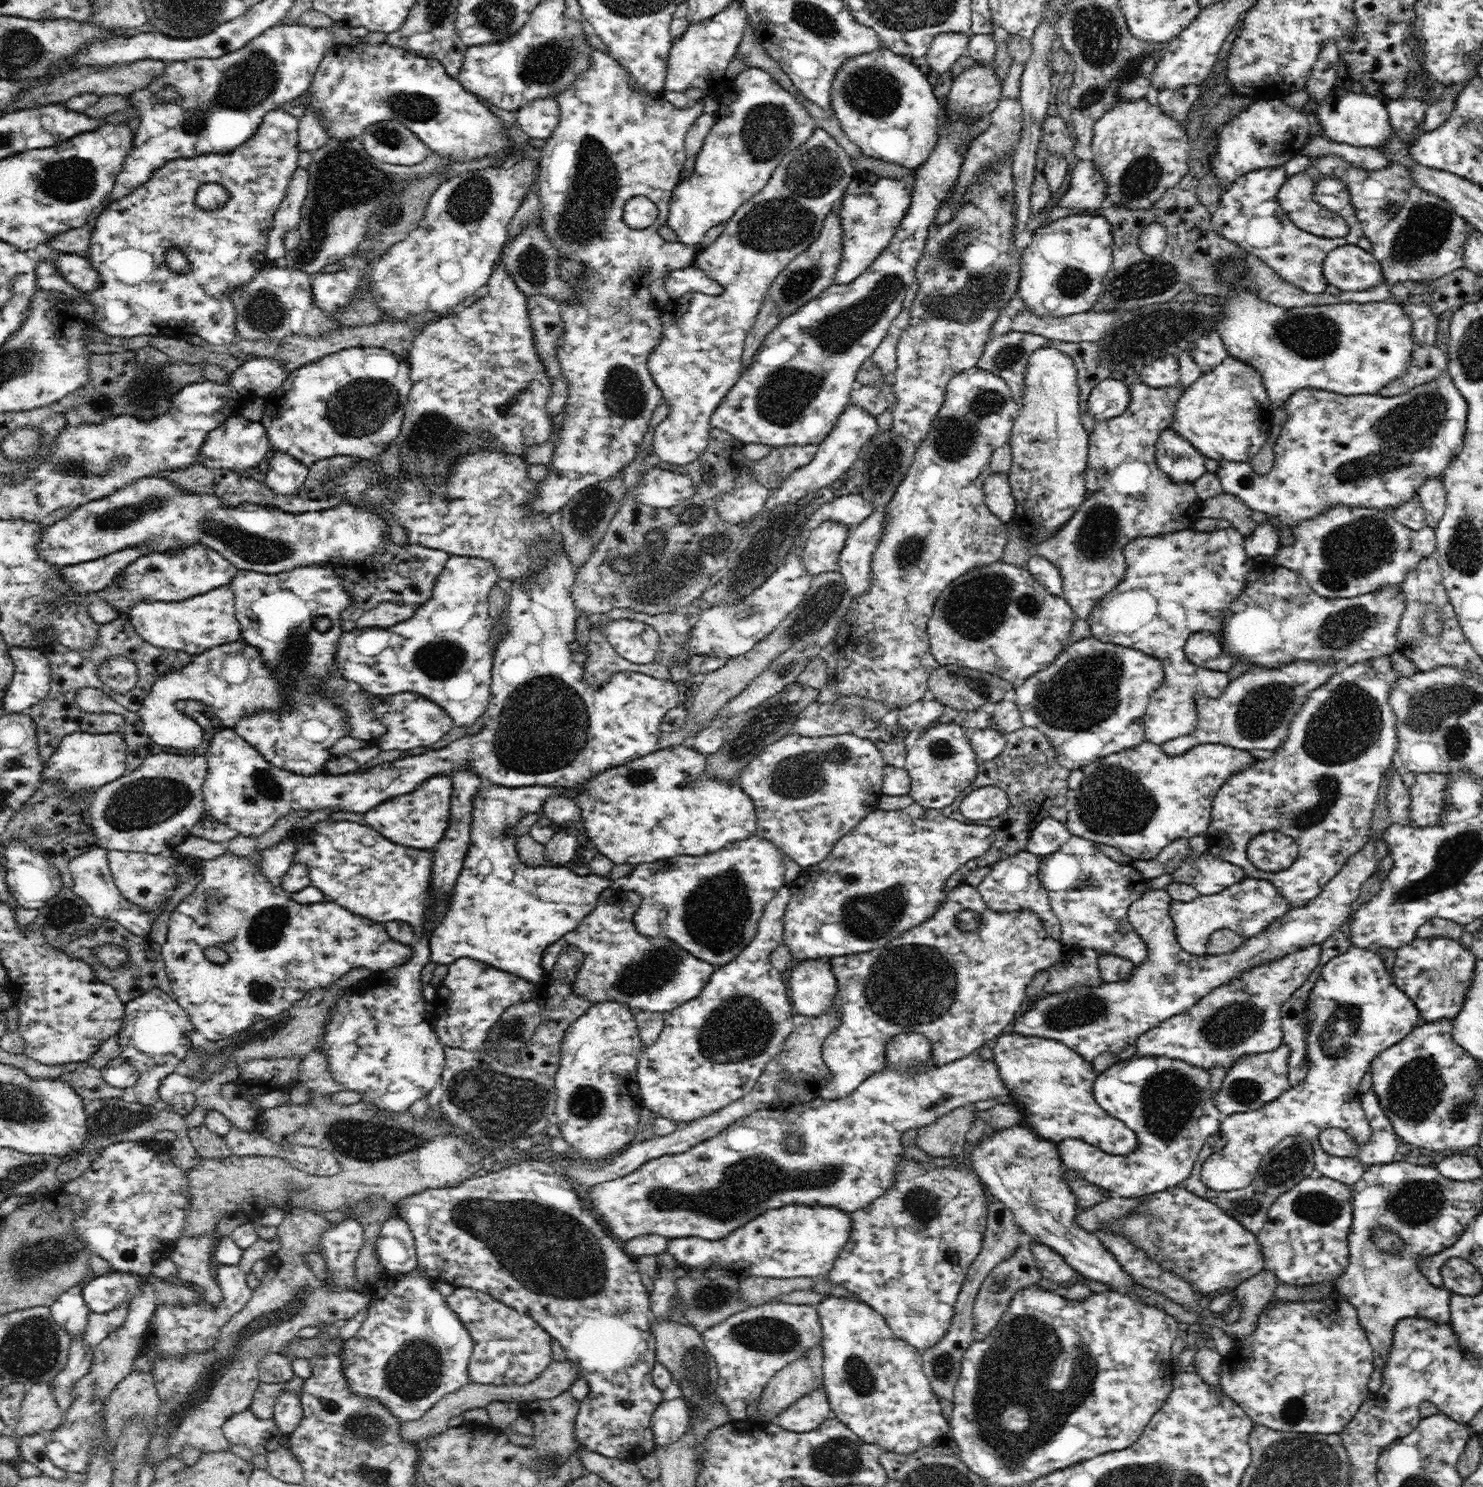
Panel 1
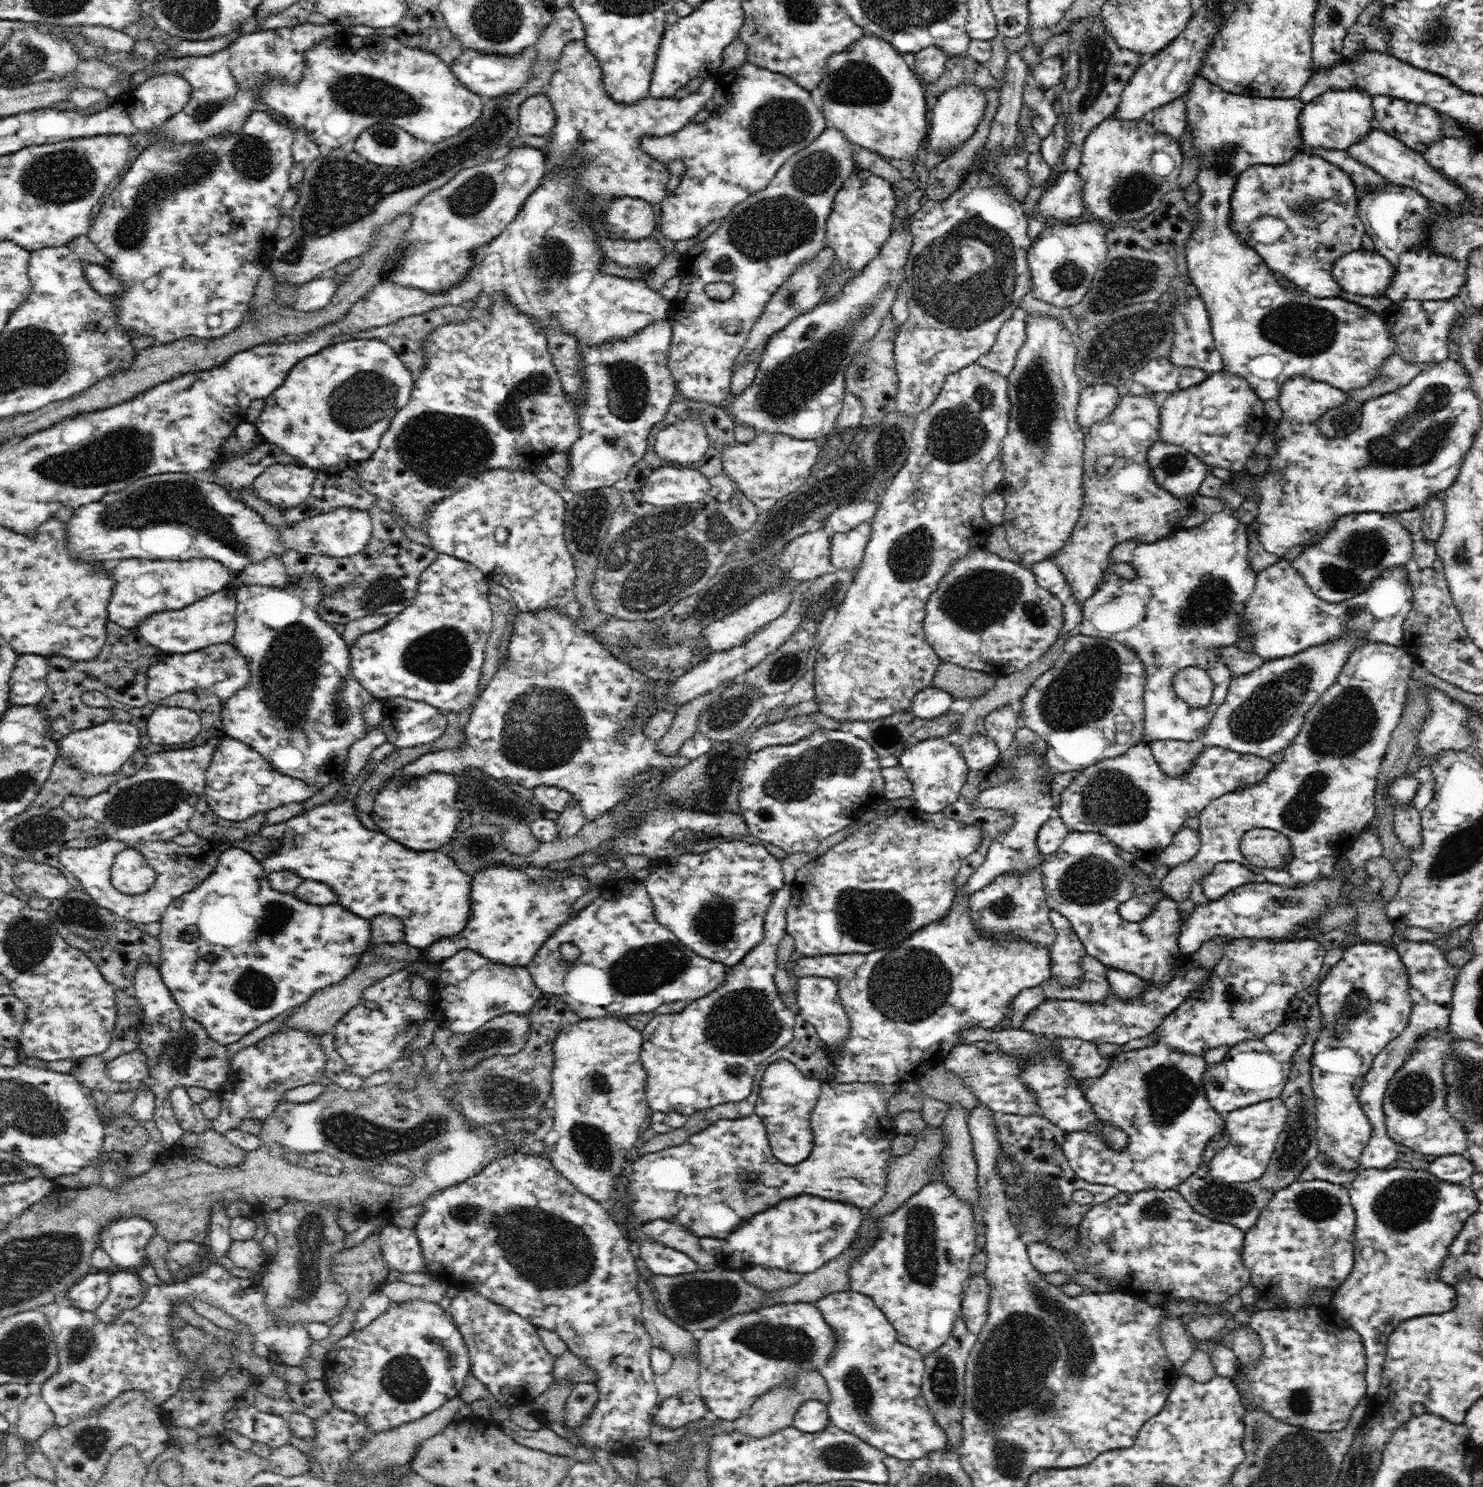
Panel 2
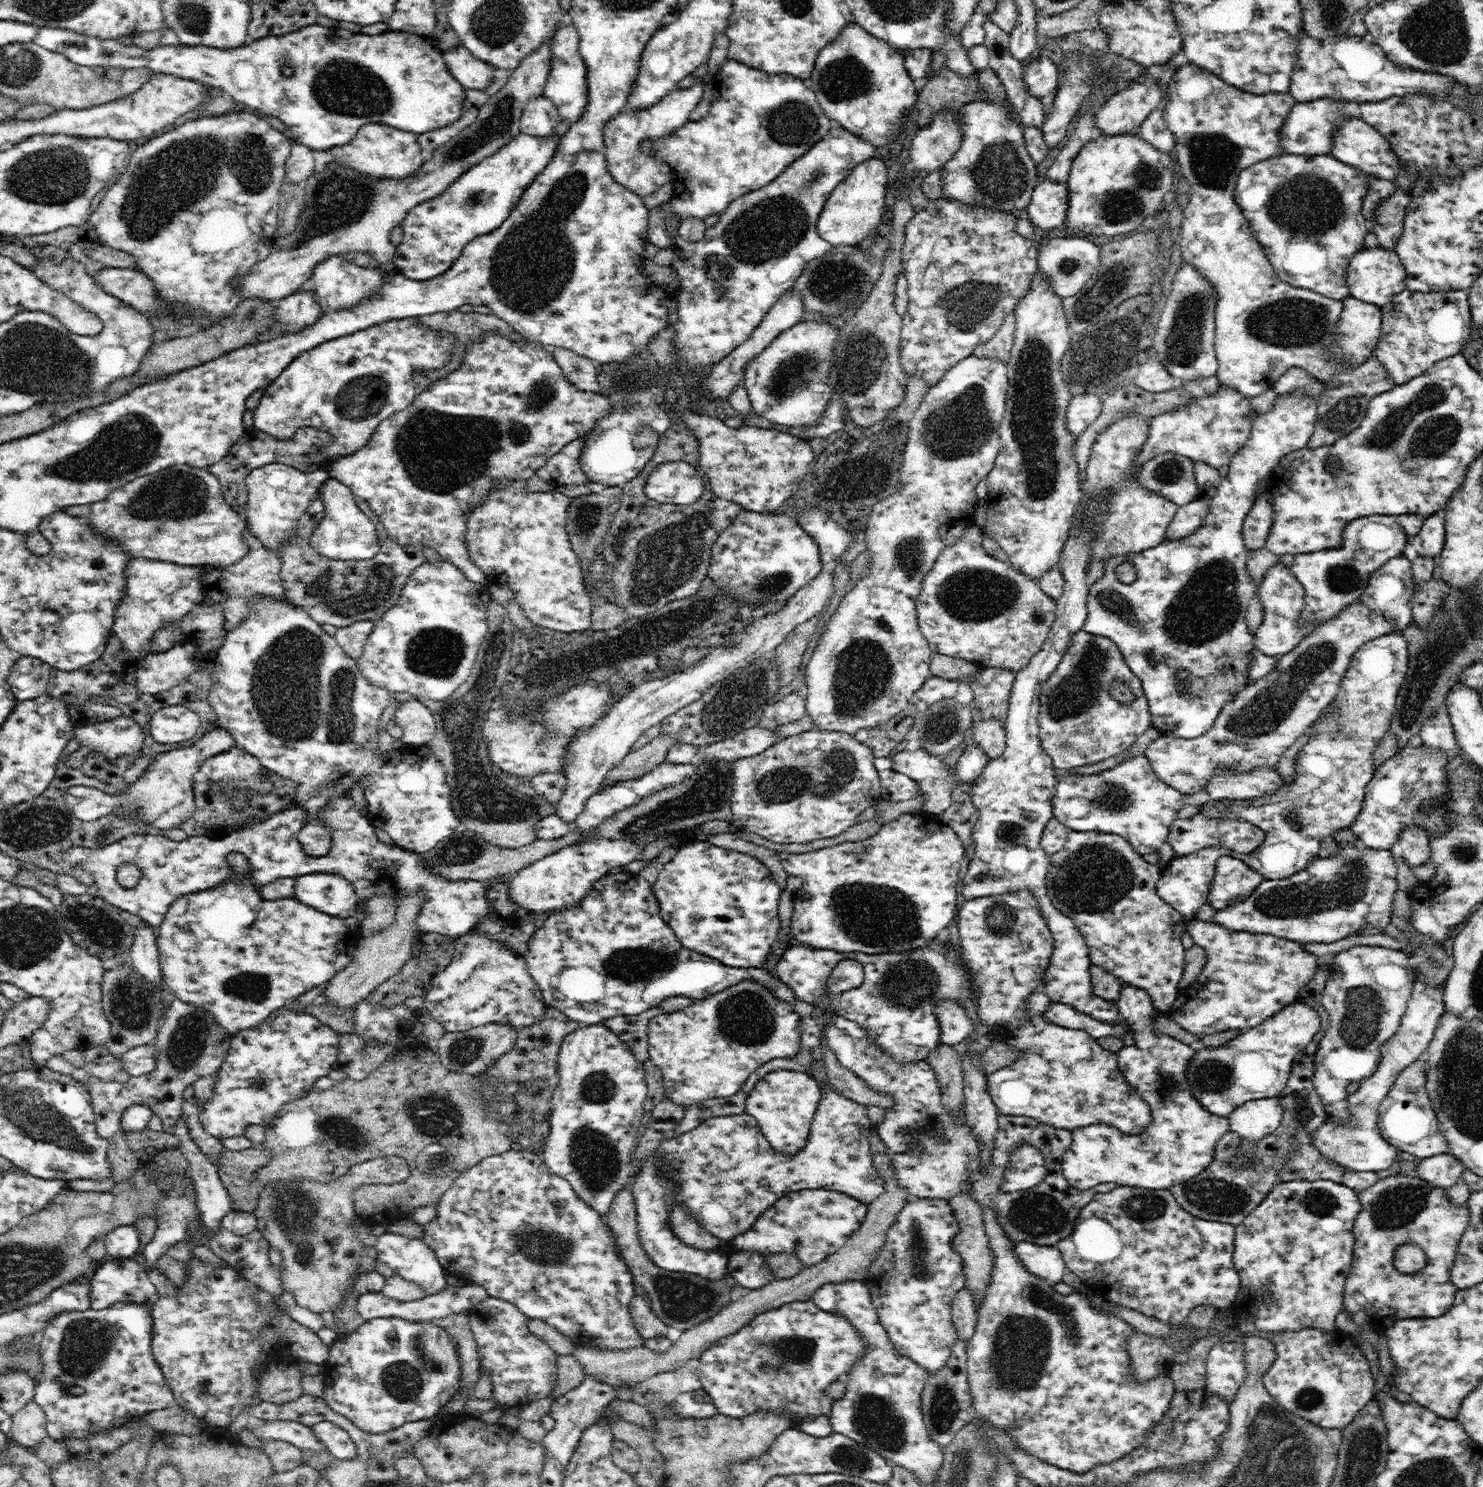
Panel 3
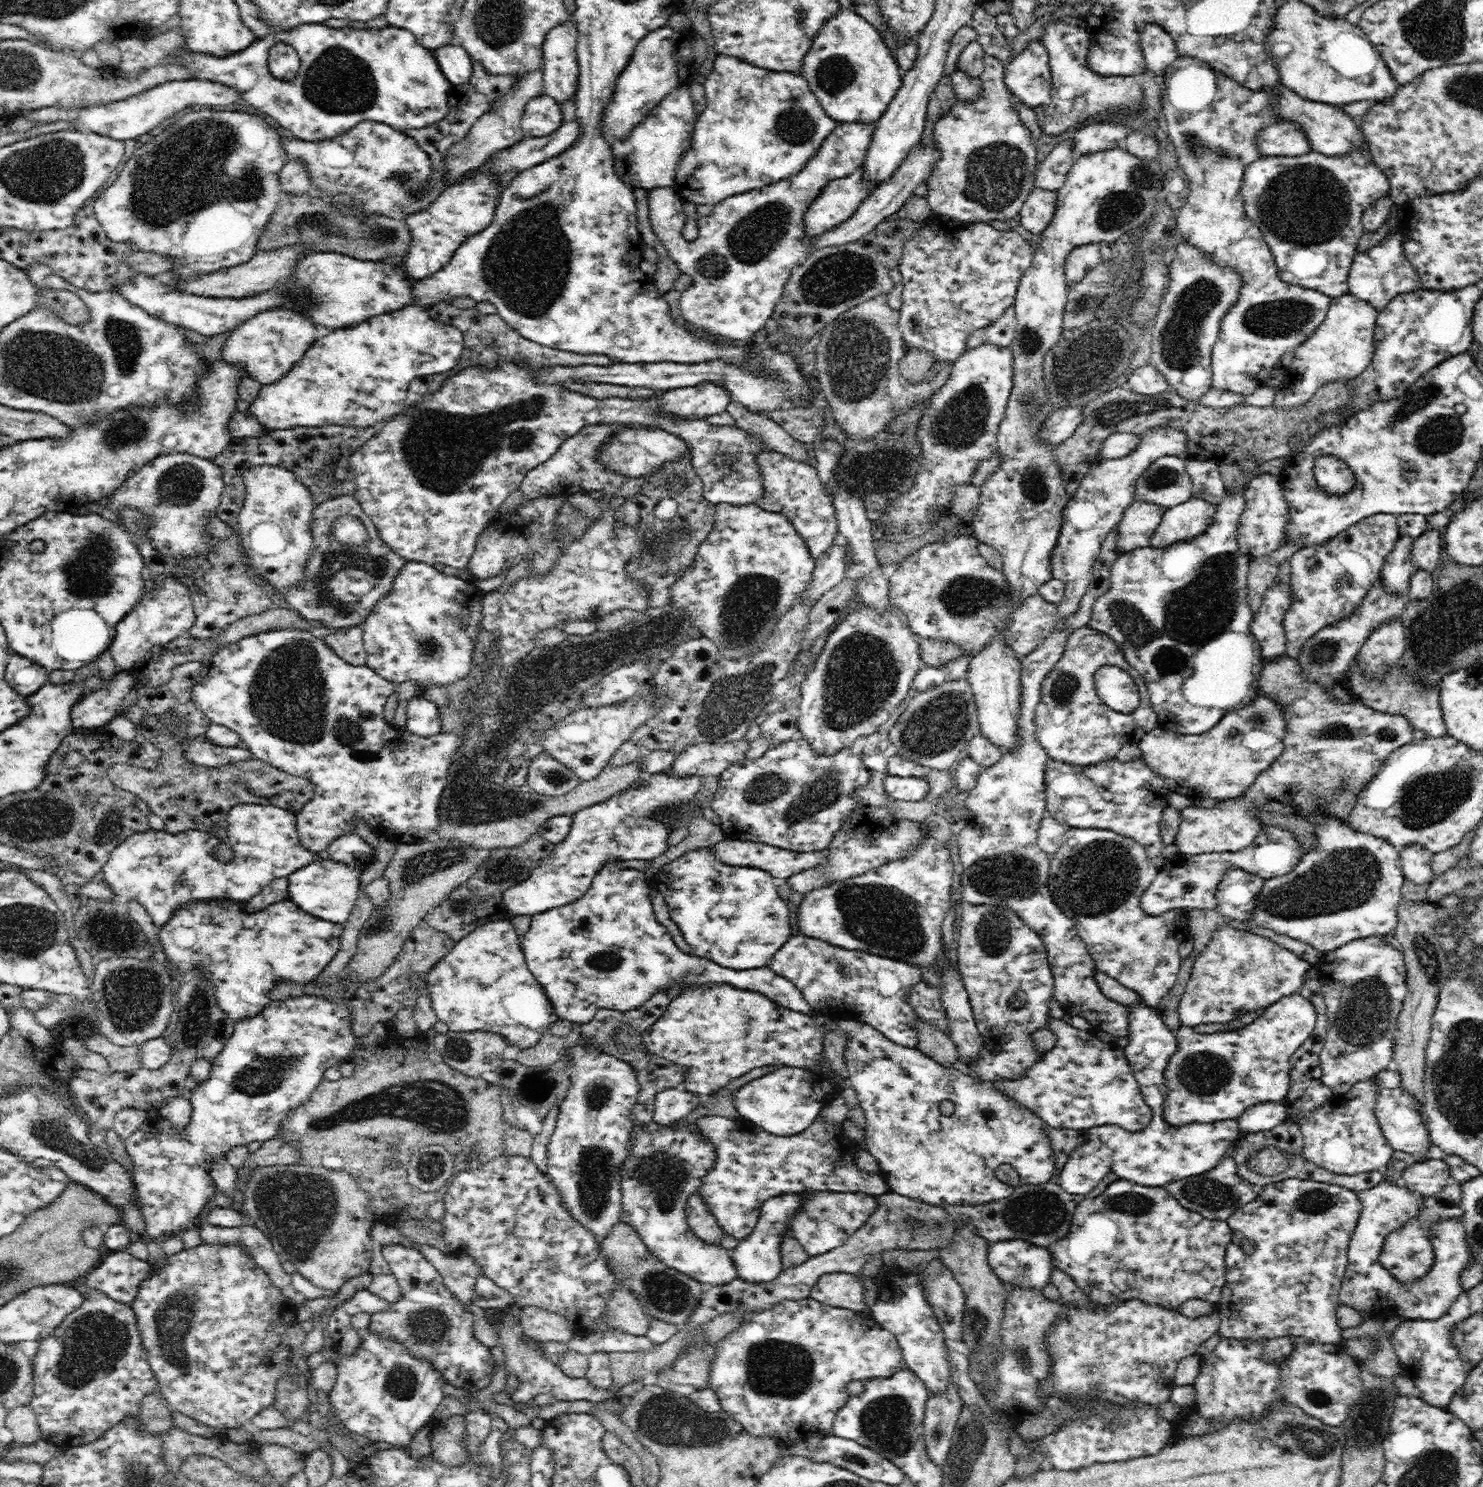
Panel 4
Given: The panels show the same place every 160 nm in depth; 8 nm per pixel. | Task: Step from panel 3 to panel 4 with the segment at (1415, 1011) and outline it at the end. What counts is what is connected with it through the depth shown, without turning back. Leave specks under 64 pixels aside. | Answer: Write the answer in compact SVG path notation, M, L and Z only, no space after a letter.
M1376 1079L1360 1081L1351 1085L1351 1089L1345 1094L1330 1096L1314 1112L1298 1118L1298 1124L1303 1134L1302 1155L1304 1155L1304 1161L1312 1161L1336 1174L1352 1175L1383 1170L1390 1162L1393 1148L1389 1146L1376 1118L1374 1108L1376 1098L1378 1098Z

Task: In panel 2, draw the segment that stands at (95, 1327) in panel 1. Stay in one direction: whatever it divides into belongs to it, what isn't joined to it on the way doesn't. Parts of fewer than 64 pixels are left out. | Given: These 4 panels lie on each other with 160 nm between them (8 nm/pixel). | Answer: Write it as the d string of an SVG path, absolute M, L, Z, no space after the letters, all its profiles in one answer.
M117 1269L109 1272L111 1292L107 1300L95 1310L96 1316L106 1324L117 1320L120 1312L139 1306L147 1292L137 1272Z

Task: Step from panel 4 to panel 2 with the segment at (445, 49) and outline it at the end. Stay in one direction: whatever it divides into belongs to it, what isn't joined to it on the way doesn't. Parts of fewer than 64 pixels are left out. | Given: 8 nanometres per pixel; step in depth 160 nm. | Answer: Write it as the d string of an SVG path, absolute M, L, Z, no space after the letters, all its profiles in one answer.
M534 46L526 50L523 54L516 54L516 56L498 56L496 54L479 52L472 48L463 49L462 55L452 62L452 72L462 84L479 96L496 98L502 96L502 94L516 92L532 76L532 66L534 66L534 58L536 58Z

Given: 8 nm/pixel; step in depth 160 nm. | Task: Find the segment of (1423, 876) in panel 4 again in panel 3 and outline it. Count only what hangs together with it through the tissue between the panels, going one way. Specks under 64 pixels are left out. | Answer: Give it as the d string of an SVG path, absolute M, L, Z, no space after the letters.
M1420 825L1401 830L1397 843L1402 847L1403 857L1410 868L1431 860L1429 837L1429 834Z

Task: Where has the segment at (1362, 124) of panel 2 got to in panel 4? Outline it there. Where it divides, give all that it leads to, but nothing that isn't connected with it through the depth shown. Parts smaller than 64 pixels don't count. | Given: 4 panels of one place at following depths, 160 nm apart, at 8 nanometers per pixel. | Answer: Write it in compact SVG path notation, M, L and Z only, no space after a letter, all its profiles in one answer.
M1278 119L1273 125L1267 126L1258 132L1256 147L1259 156L1302 156L1312 151L1310 141L1306 133L1300 129L1300 125Z

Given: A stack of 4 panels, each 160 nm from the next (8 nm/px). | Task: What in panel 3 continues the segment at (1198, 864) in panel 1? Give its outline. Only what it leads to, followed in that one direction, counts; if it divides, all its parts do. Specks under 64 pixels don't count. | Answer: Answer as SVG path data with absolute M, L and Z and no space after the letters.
M1226 855L1215 861L1216 874L1207 896L1207 902L1216 911L1222 910L1236 899L1247 897L1264 878L1242 860Z

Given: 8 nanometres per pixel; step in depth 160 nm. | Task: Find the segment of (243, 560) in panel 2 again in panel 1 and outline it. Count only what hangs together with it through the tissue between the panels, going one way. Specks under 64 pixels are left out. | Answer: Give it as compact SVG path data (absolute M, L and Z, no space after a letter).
M142 477L116 492L80 505L64 519L44 527L37 544L38 554L58 568L96 560L119 550L144 545L147 552L175 551L204 544L228 559L238 570L253 570L264 574L278 574L306 565L340 560L364 560L376 552L382 552L384 538L390 529L381 516L350 503L340 503L328 510L308 511L302 514L287 513L276 507L254 503L226 506L213 494L182 492L167 478Z

